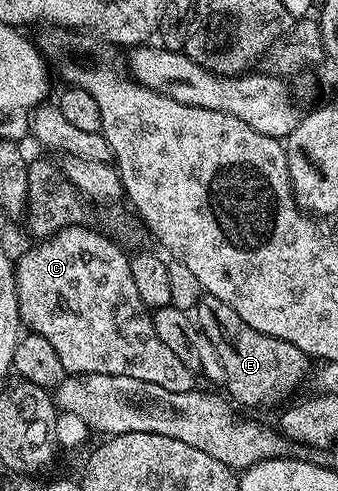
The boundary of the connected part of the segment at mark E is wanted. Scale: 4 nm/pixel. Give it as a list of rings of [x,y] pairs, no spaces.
[[[203,293],[196,307],[196,322],[205,338],[215,345],[224,366],[225,389],[230,389],[229,397],[235,403],[262,402],[269,394],[290,394],[305,380],[310,366],[312,370],[311,359],[300,352],[296,344],[256,332],[256,328],[244,324],[244,320],[240,320],[224,300],[216,300],[216,296]]]

